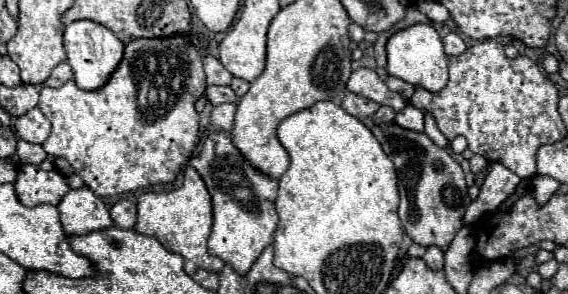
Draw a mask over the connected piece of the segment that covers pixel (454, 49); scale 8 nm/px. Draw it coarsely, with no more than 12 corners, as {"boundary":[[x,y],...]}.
{"boundary":[[458,33],[442,39],[446,55],[460,55],[466,45]]}

